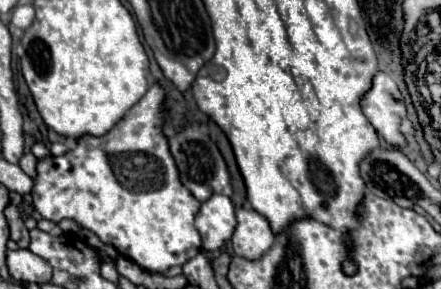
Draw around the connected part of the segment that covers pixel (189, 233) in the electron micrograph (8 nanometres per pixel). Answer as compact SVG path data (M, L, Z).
M153 82L145 96L103 136L81 136L73 150L61 156L37 160L35 186L31 190L35 210L51 222L65 218L95 232L101 242L115 246L119 256L125 256L149 272L165 272L171 266L183 266L197 250L201 250L201 236L193 224L201 202L181 184L179 170L169 152L169 142L163 134L163 100L167 90Z

